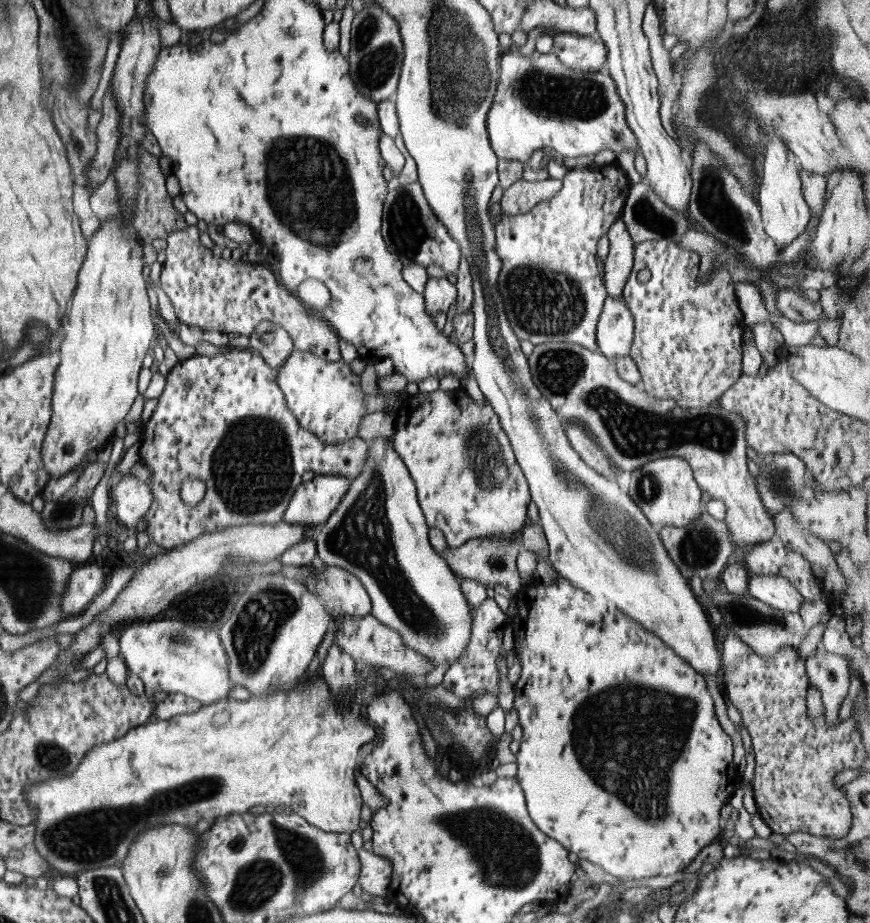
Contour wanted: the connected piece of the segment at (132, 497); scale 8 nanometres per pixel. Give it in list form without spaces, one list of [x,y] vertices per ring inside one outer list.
[[[134,475],[122,477],[113,486],[112,496],[116,504],[116,516],[126,529],[134,529],[154,502],[152,491],[146,482]]]

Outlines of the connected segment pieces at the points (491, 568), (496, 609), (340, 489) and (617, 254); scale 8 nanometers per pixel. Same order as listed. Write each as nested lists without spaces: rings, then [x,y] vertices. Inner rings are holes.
[[[519,530],[517,535],[509,539],[506,537],[470,539],[458,548],[448,546],[447,553],[440,554],[440,556],[446,559],[446,562],[459,579],[470,578],[487,587],[495,587],[497,584],[502,584],[511,594],[515,595],[518,589],[524,586],[516,564],[516,559],[522,548],[523,530]]]
[[[487,597],[480,608],[475,610],[472,623],[472,634],[470,642],[461,658],[457,658],[446,670],[442,684],[451,690],[457,697],[465,699],[466,696],[472,698],[474,692],[478,694],[487,693],[498,696],[500,686],[500,672],[498,671],[498,656],[502,648],[504,629],[508,622],[508,613],[504,613],[493,598]]]
[[[331,474],[315,475],[310,481],[304,481],[292,495],[283,521],[319,527],[336,510],[348,492],[350,482],[345,476]]]
[[[619,219],[607,232],[609,253],[601,265],[607,296],[618,298],[623,296],[623,288],[633,269],[635,242],[628,232],[626,223]]]

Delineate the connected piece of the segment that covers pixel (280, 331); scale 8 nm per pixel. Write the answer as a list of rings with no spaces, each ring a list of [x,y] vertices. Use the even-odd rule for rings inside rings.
[[[268,321],[261,322],[249,337],[250,348],[257,350],[274,372],[286,363],[295,349],[284,328]]]

